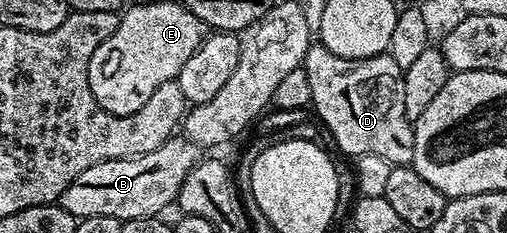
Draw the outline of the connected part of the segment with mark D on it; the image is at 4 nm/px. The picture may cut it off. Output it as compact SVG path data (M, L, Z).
M322 44L310 45L305 53L303 69L307 72L307 80L311 83L312 109L317 109L321 122L333 133L333 142L345 154L374 154L383 156L383 160L395 166L407 166L412 163L415 152L415 136L413 122L405 115L403 104L403 80L405 71L395 64L389 53L373 55L370 58L347 59L336 55Z

